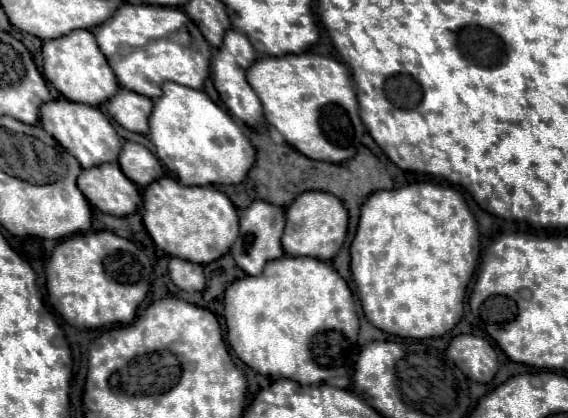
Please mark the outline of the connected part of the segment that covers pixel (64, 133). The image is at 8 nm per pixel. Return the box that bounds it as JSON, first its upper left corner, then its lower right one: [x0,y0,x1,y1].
[40,99,122,169]

